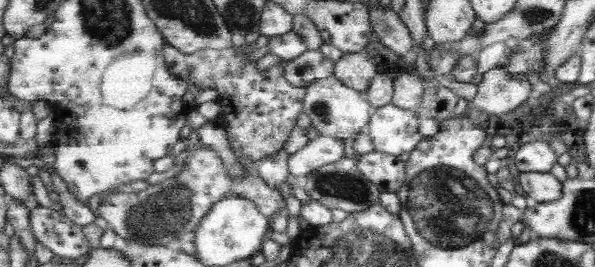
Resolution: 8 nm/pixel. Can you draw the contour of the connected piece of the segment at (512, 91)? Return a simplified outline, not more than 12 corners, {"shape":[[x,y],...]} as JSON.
{"shape":[[502,65],[475,80],[468,106],[495,117],[531,91]]}

